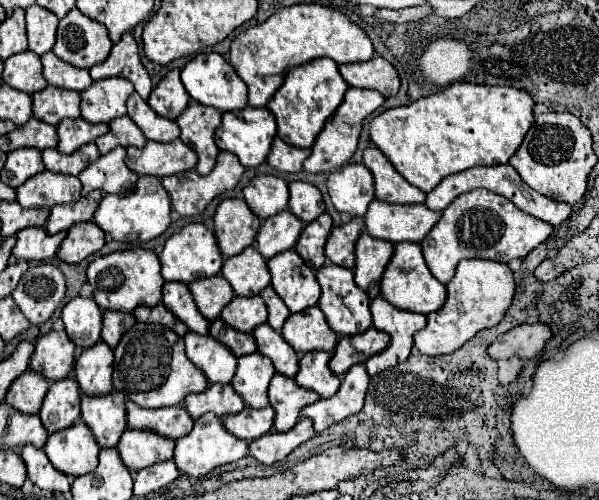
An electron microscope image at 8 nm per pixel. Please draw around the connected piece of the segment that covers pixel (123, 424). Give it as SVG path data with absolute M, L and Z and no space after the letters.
M113 392L107 396L81 396L81 418L91 428L101 448L117 446L127 428L125 396Z

